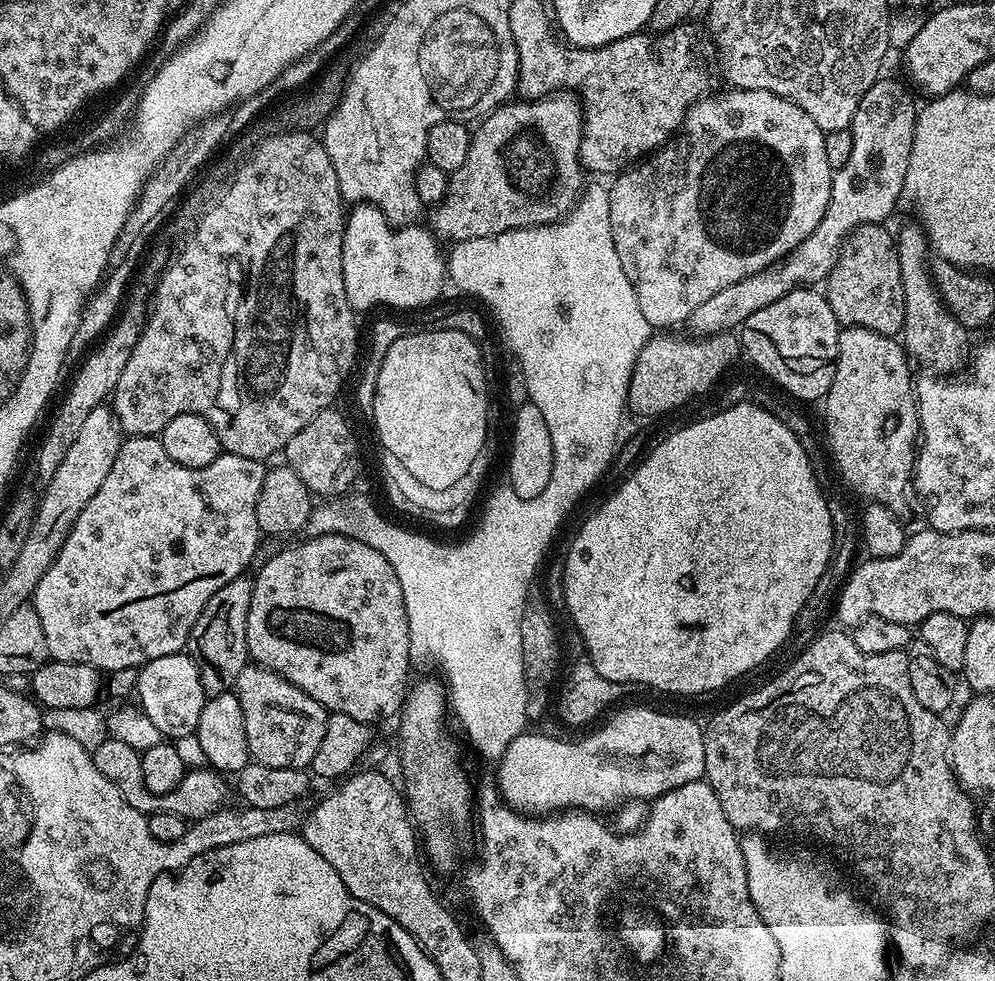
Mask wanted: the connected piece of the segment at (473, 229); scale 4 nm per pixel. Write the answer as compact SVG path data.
M561 90L553 92L551 96L543 96L540 100L517 99L515 101L516 104L512 103L505 102L493 108L487 116L483 117L475 125L477 128L474 128L472 132L470 154L466 154L466 162L462 162L460 169L449 175L448 189L442 198L442 202L431 209L432 224L430 223L430 231L437 241L445 242L444 240L448 240L447 242L455 242L458 240L469 240L470 238L490 238L494 234L506 234L506 230L555 224L557 220L563 220L572 211L572 207L576 205L577 200L579 200L581 191L586 184L586 179L584 180L586 172L580 162L580 138L584 135L581 101L571 91Z

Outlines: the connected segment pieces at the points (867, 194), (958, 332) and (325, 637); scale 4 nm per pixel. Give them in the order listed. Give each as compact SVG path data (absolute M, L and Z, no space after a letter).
M881 78L874 82L874 86L870 86L870 90L866 90L866 94L862 94L862 102L858 102L850 129L852 149L845 165L833 171L828 209L826 214L822 214L822 222L814 226L810 238L806 238L806 242L799 244L777 264L758 274L750 274L750 278L742 278L742 282L734 282L734 286L726 286L726 290L718 290L714 298L702 302L702 306L698 306L698 310L694 310L686 322L697 337L739 329L746 318L750 318L750 314L762 310L762 306L770 306L770 302L778 302L778 298L787 292L819 285L819 280L820 283L827 281L840 257L844 241L864 224L884 224L887 221L887 216L904 196L912 133L916 130L918 115L918 104L912 101L913 93L901 84L896 80Z
M911 223L902 225L894 232L904 291L904 350L917 365L920 363L924 367L921 369L929 373L956 374L965 367L970 356L970 330L962 326L962 322L958 322L958 318L954 318L954 314L950 314L950 310L944 305L944 299L940 297L940 292L932 281L928 236L919 223Z
M327 532L324 536L308 536L301 544L293 548L284 548L277 556L272 556L260 568L260 573L252 580L252 597L250 598L250 614L246 622L246 638L248 639L249 657L259 667L268 668L286 678L298 690L310 694L314 702L327 708L329 713L346 714L358 722L369 726L376 726L379 720L388 720L392 715L403 709L406 699L406 689L409 687L408 664L412 660L410 654L410 630L406 618L406 606L402 602L402 586L398 586L398 574L394 574L394 566L386 562L378 550L366 546L353 536L346 536L339 532Z

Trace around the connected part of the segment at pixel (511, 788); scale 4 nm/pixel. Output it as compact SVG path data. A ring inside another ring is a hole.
M624 708L617 716L611 716L609 715L599 725L601 728L597 732L592 732L589 736L582 737L581 740L555 740L552 736L539 736L538 733L532 732L533 730L525 730L518 738L514 738L514 742L510 742L510 746L506 746L506 750L500 755L498 761L500 769L497 770L496 781L494 781L495 787L504 798L504 803L521 814L555 814L561 810L583 810L593 814L604 814L607 808L615 809L625 800L644 799L651 802L656 797L666 794L678 786L686 786L686 782L694 782L703 777L706 766L704 728L701 725L696 725L690 717L675 716L672 712L659 712L656 708Z

